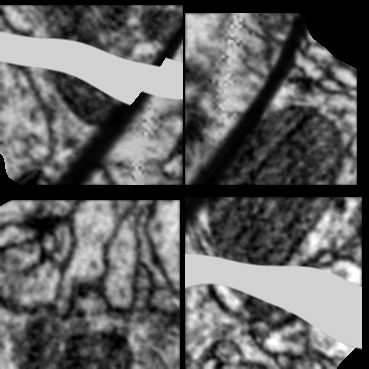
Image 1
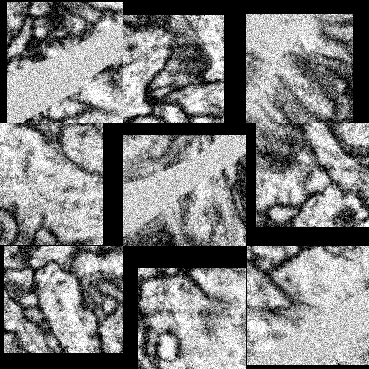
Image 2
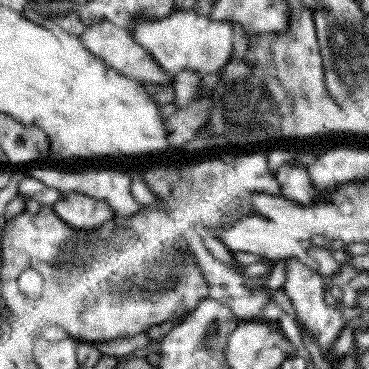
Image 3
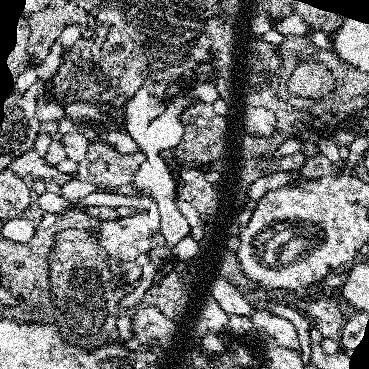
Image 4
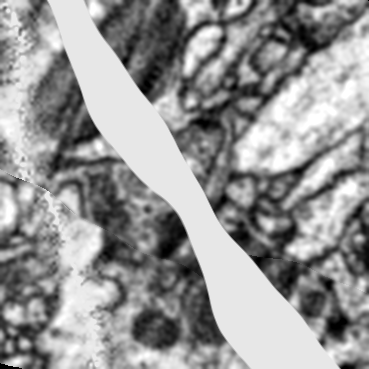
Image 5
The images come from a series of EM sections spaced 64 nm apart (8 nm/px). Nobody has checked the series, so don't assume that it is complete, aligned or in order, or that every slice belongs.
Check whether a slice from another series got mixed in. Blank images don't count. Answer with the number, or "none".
4

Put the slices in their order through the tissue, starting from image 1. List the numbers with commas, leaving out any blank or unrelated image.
1, 5, 3, 2

